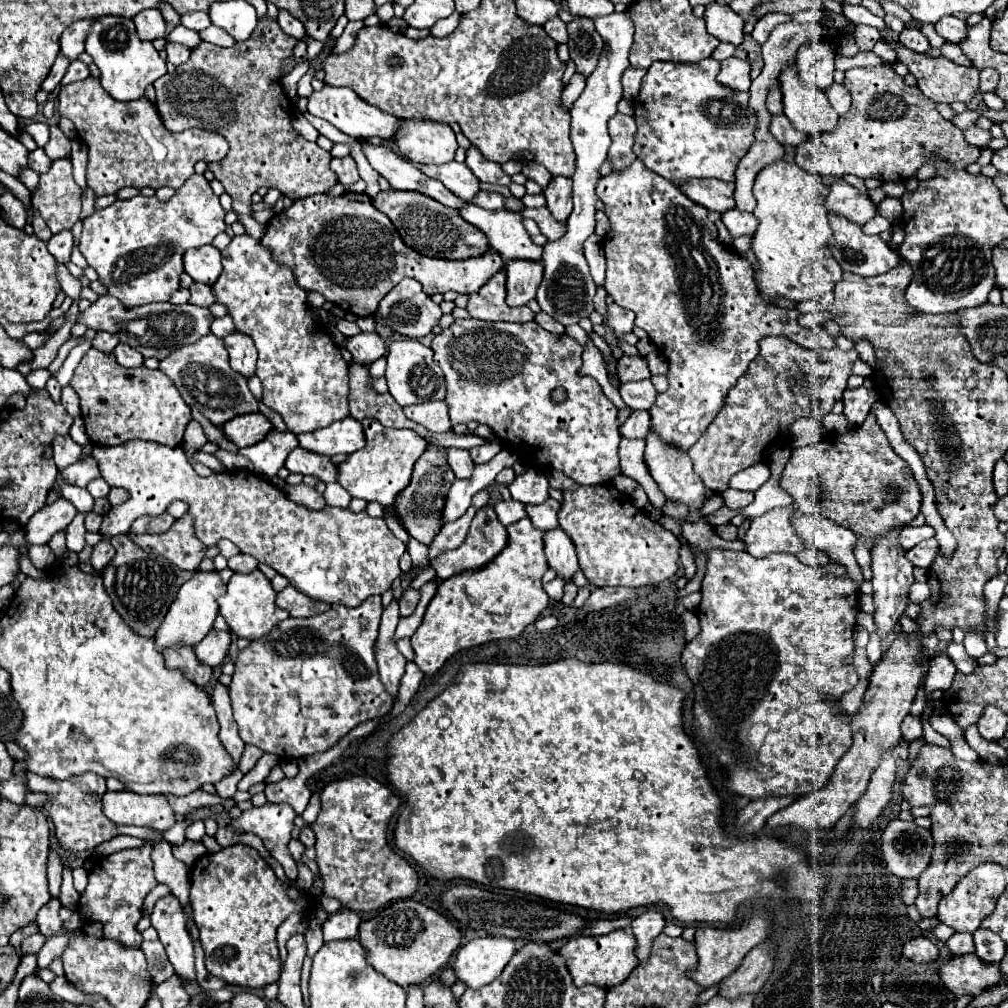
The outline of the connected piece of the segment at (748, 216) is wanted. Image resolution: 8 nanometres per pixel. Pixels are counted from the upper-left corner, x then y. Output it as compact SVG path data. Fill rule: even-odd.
M731 209L731 211L725 211L721 215L721 221L725 223L725 227L729 229L731 237L743 237L743 235L753 235L759 227L759 221L753 213L747 213L747 211L739 211L739 209Z

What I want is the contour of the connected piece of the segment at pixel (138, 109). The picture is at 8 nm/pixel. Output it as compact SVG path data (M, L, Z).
M95 77L61 87L57 111L61 117L73 121L77 137L89 149L87 187L93 189L97 197L113 195L123 187L179 189L183 181L193 175L197 161L221 161L229 151L227 141L213 131L189 129L183 133L171 133L163 125L153 101L147 97L135 101L117 101L105 93Z

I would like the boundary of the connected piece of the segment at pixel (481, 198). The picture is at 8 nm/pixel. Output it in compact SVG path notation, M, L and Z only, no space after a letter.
M481 191L477 193L477 197L473 199L473 203L481 205L483 209L505 209L505 197L501 193L489 193L489 191Z

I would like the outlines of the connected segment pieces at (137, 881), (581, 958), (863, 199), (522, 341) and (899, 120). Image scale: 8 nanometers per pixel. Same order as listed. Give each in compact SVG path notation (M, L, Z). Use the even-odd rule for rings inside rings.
M145 845L141 849L125 849L99 859L99 863L89 871L87 889L79 899L79 913L83 919L103 923L105 939L113 939L125 947L139 947L143 941L137 933L137 923L143 917L141 909L147 893L157 885L151 851L153 845Z
M619 929L619 931L611 931L607 935L597 935L597 937L585 937L585 935L573 937L561 947L561 955L567 959L575 985L595 983L607 989L625 981L625 977L633 971L633 967L639 961L635 949L637 949L635 935L625 929Z
M835 179L829 187L829 195L825 197L825 209L857 225L865 225L871 217L877 215L877 205L871 203L869 195L847 185L843 179Z
M457 319L451 327L435 335L431 349L435 351L435 361L445 375L445 403L449 407L451 425L459 423L483 423L495 431L503 441L519 445L519 453L527 453L527 465L537 469L557 469L567 477L575 479L579 485L601 485L617 477L619 473L619 425L617 409L603 395L601 385L589 377L581 375L581 355L583 347L577 339L563 335L553 335L545 331L539 323L487 323L477 319ZM555 387L567 389L567 399L555 405L549 393Z
M857 67L845 71L845 87L853 97L851 111L839 119L835 133L809 137L797 147L795 163L821 177L841 177L851 173L861 179L905 181L923 165L925 155L937 153L957 169L975 163L981 149L967 143L963 131L943 119L937 103L929 101L919 87L905 85L889 67Z

